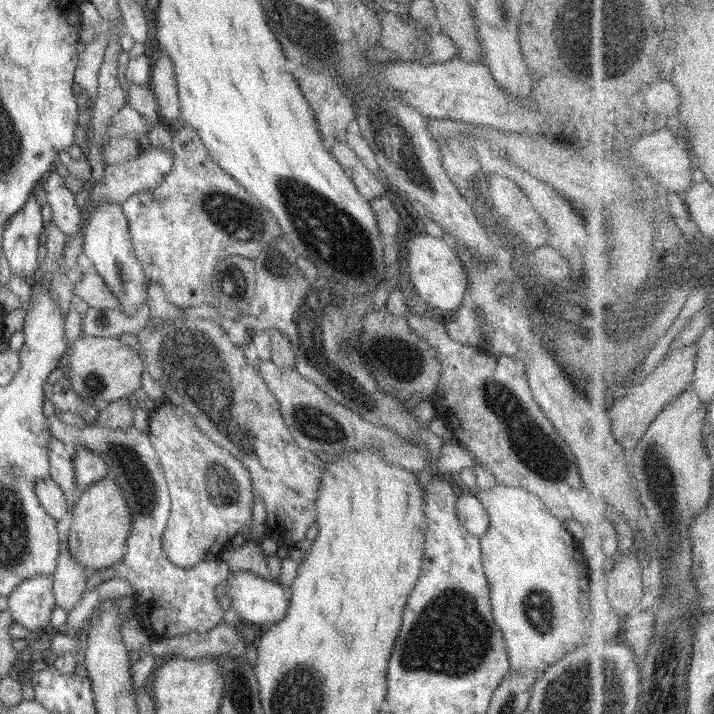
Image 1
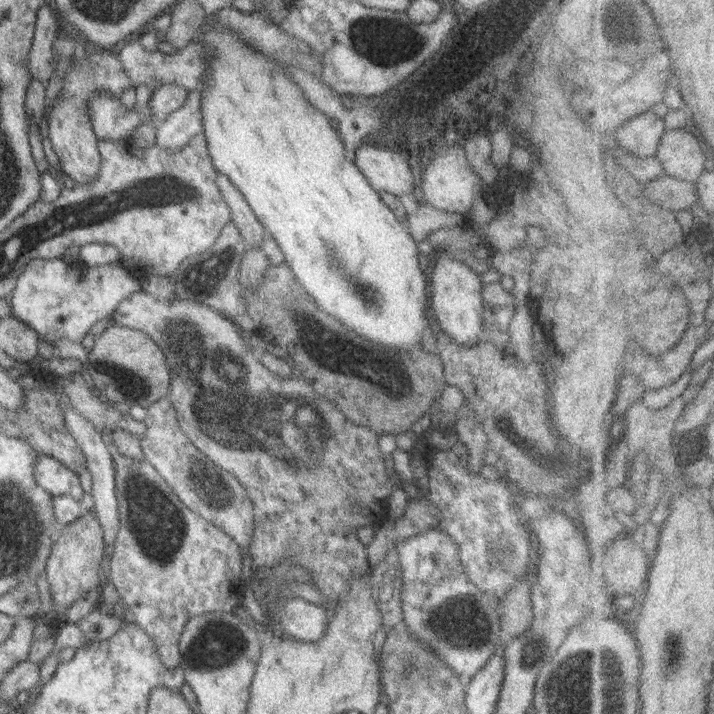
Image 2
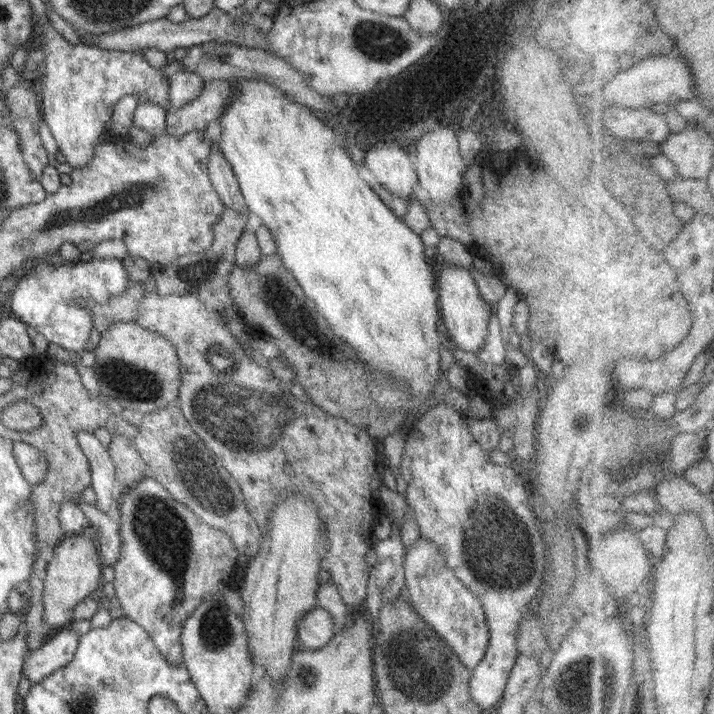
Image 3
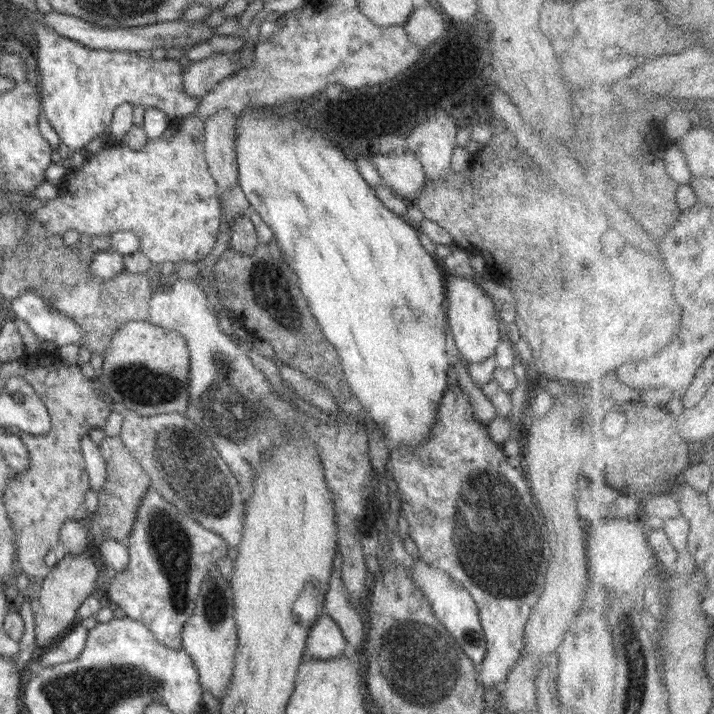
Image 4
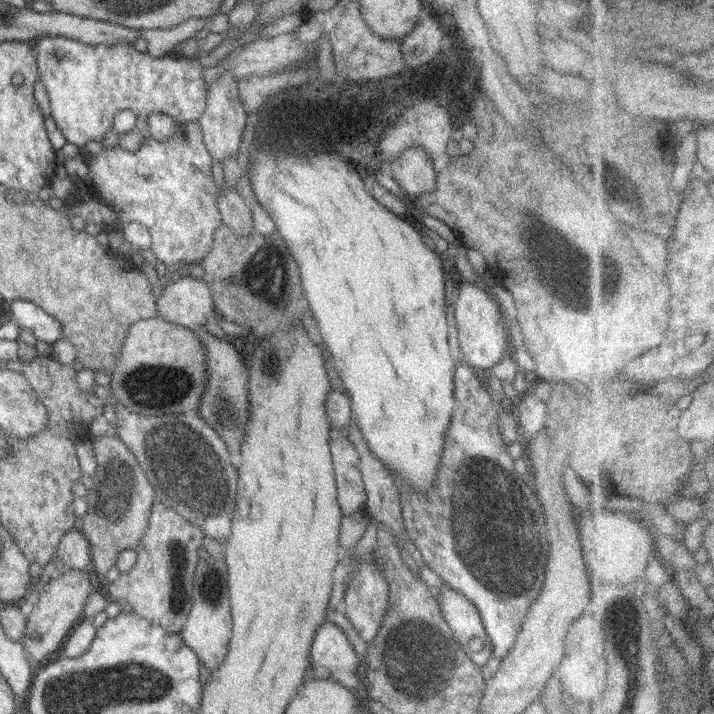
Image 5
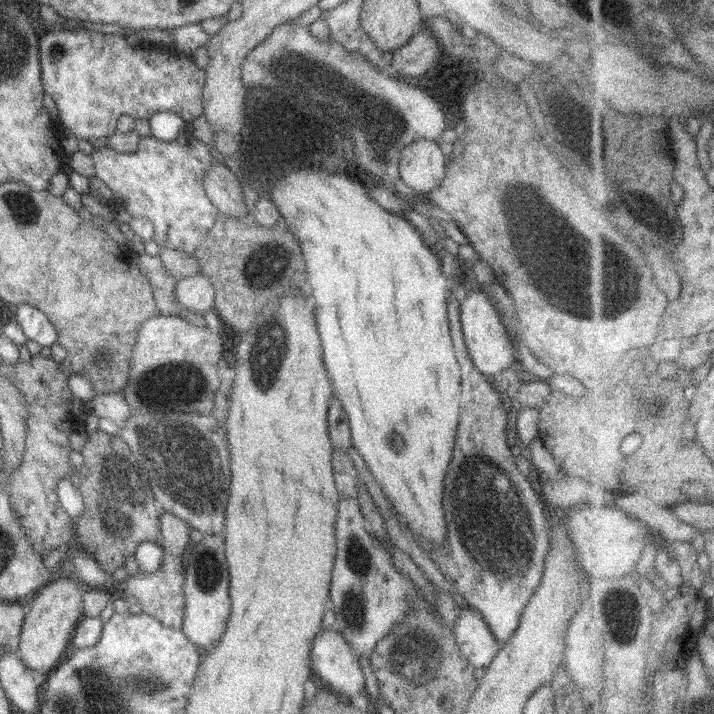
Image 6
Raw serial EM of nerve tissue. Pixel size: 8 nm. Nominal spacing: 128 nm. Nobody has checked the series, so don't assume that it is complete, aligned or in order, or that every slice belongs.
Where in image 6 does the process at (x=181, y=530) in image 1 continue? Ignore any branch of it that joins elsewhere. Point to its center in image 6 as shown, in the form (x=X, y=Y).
(x=186, y=456)

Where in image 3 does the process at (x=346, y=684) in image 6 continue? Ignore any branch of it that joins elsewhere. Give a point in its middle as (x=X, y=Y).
(x=316, y=630)

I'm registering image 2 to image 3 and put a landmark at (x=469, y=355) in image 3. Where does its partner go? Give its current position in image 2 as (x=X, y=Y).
(x=469, y=355)

